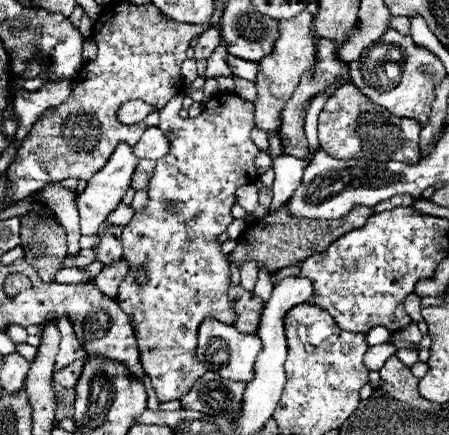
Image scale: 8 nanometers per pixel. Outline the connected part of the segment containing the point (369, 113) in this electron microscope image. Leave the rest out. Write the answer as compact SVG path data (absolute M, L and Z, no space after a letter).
M351 82L335 90L319 114L319 146L329 152L329 156L337 158L371 158L377 162L399 160L417 164L421 160L419 132L421 126L417 120L393 116L385 108L369 102Z

